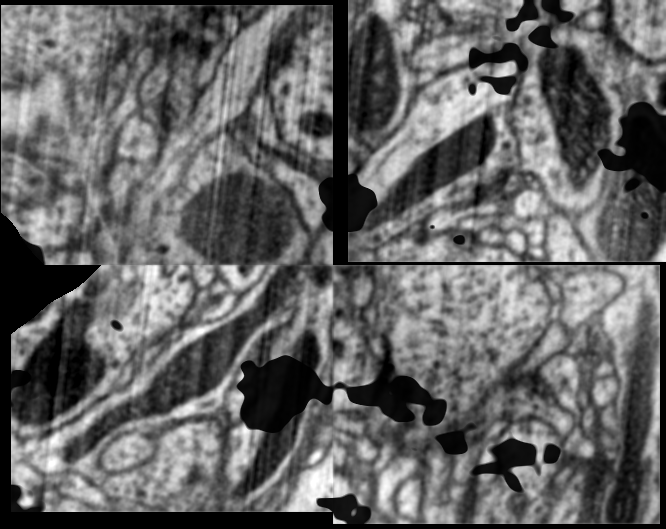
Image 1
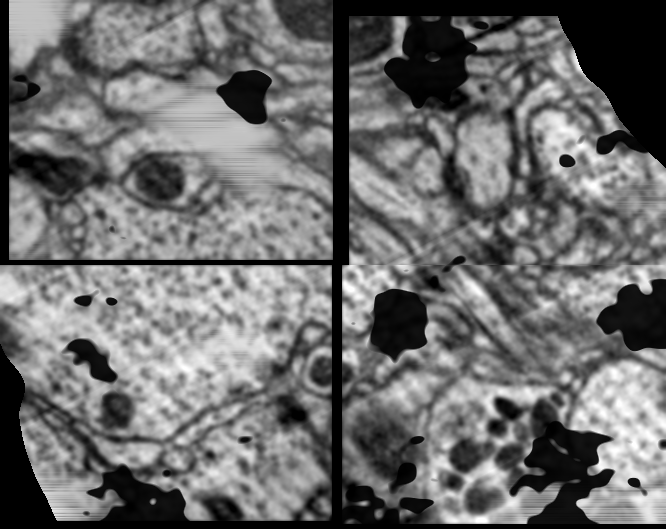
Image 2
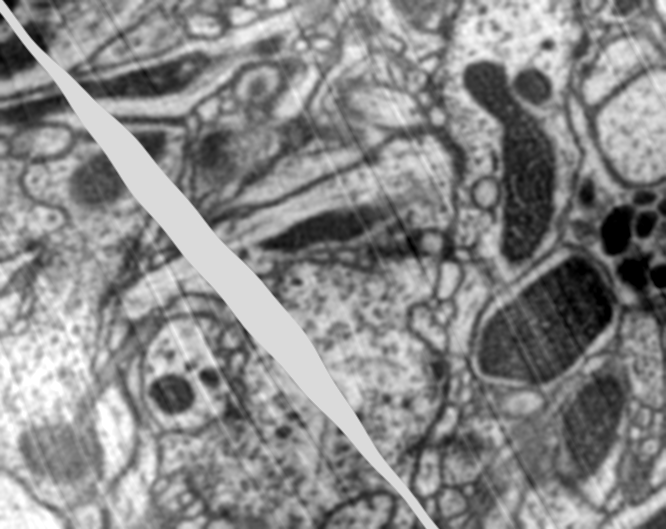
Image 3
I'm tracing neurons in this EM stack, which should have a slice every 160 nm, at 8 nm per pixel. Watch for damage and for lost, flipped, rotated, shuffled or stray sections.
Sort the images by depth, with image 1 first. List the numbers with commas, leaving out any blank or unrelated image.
1, 3, 2

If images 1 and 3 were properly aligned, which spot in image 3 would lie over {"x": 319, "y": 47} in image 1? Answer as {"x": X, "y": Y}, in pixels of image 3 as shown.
{"x": 206, "y": 321}

